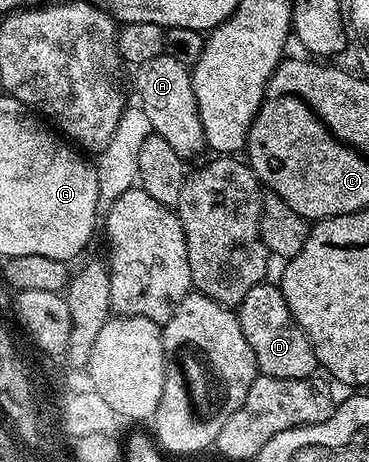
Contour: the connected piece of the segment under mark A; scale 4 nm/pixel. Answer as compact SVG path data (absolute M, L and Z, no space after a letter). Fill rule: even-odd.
M162 53L135 69L136 98L152 126L153 133L162 136L166 144L180 158L190 160L204 148L204 130L198 116L197 101L194 99L191 71L178 60Z

